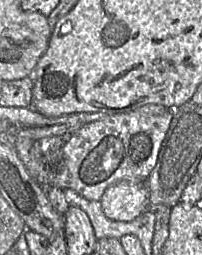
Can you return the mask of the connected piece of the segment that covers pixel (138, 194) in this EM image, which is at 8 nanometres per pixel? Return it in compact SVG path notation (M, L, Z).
M122 180L109 186L99 201L106 217L129 222L151 208L145 182Z

